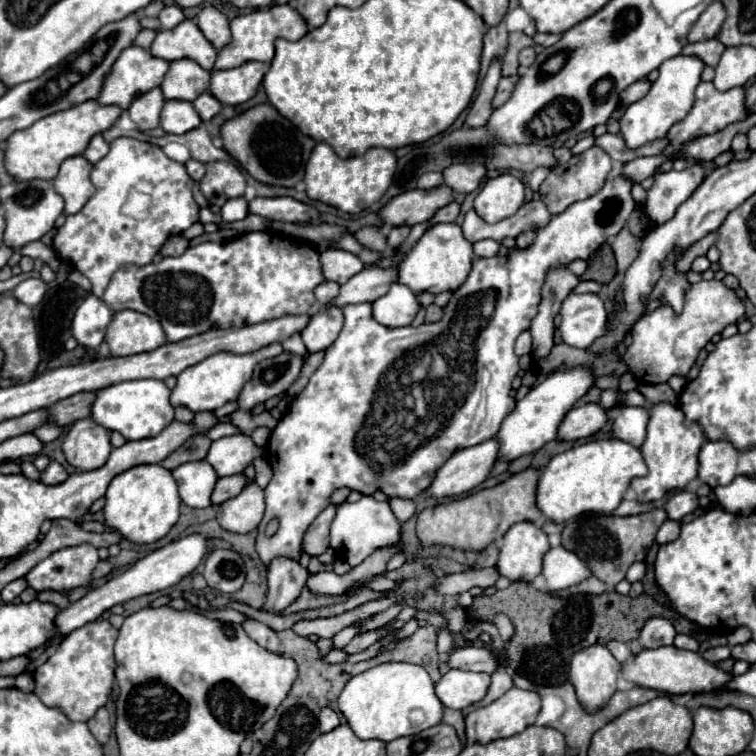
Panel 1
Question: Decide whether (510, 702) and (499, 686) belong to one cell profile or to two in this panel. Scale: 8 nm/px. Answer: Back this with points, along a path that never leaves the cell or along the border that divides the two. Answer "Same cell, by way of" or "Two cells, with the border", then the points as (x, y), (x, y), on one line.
Two cells, with the border (469, 710), (475, 710), (476, 708), (493, 703), (495, 699), (499, 699), (499, 697), (502, 697), (514, 687)

